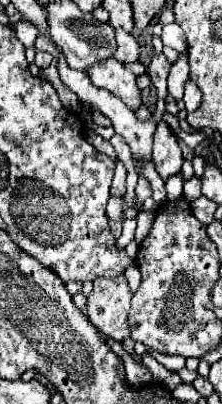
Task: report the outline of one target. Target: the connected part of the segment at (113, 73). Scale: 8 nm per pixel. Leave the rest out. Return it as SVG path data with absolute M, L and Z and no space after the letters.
M109 58L103 64L97 62L93 68L89 68L87 74L91 80L99 80L101 88L107 88L115 96L119 96L131 110L137 110L143 106L141 90L135 84L135 74L131 74L129 68L125 68L115 58Z

